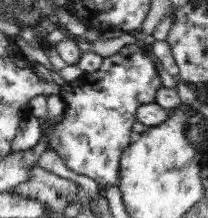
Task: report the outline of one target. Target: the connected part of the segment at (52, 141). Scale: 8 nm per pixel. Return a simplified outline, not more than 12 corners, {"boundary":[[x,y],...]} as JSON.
{"boundary":[[137,44],[65,83],[45,144],[118,186],[137,109],[162,84]]}

